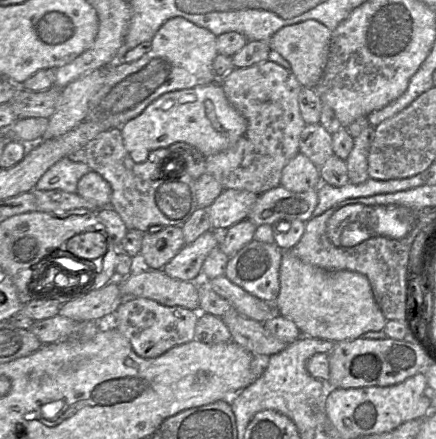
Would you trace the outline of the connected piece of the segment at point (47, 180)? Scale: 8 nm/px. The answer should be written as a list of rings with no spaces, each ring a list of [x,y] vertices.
[[[67,157],[62,158],[50,167],[35,185],[35,190],[61,190],[77,193],[79,180],[91,169],[86,162],[72,162]]]

